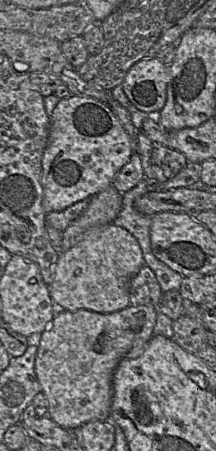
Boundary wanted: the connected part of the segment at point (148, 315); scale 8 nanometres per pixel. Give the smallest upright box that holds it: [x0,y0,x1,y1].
[35,305,157,430]

